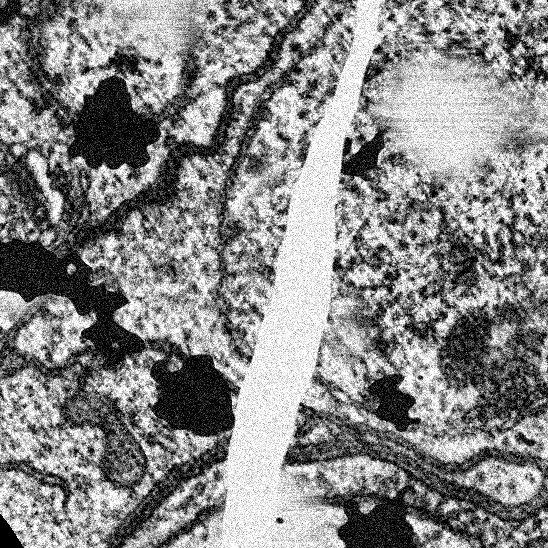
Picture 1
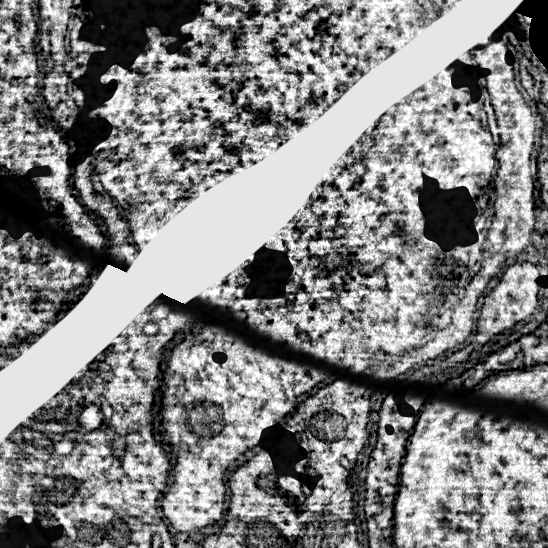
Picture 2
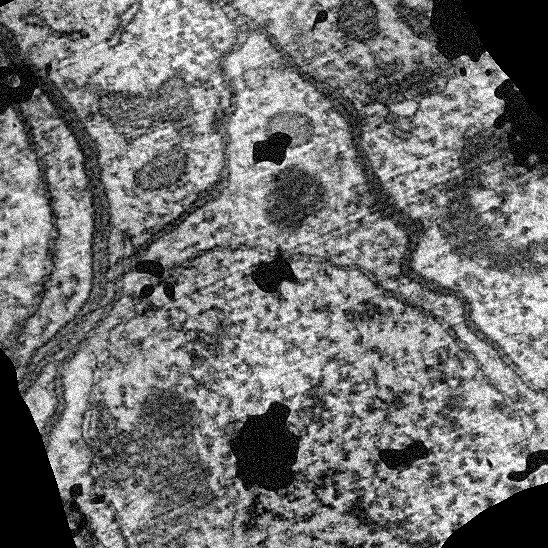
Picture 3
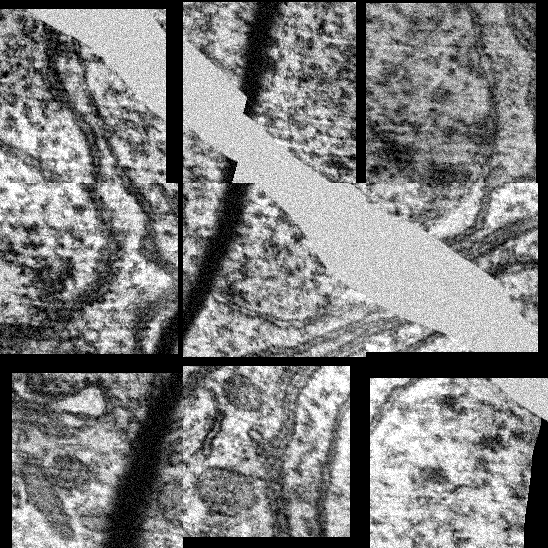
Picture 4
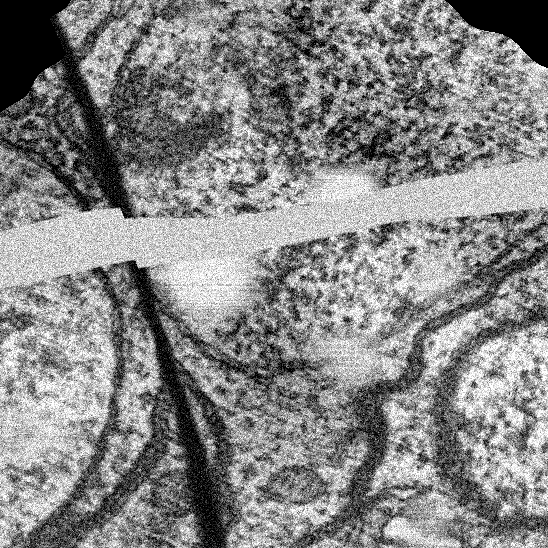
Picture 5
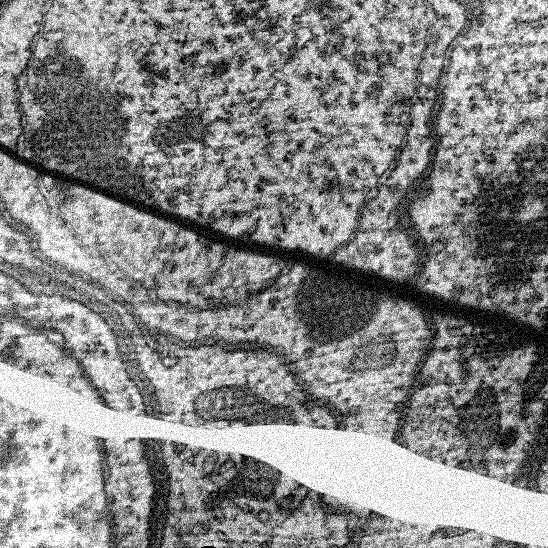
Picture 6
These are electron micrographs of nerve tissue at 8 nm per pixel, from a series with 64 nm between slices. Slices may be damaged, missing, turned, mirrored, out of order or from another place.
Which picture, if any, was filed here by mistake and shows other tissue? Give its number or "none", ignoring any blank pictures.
none

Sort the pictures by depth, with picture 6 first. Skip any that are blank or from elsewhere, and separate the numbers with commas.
6, 3, 1, 5, 4, 2

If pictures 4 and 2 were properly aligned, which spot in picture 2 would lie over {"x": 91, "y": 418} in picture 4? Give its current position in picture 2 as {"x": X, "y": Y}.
{"x": 90, "y": 432}

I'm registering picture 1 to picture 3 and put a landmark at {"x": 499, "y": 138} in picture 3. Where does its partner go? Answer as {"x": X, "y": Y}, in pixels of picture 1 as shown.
{"x": 60, "y": 80}

